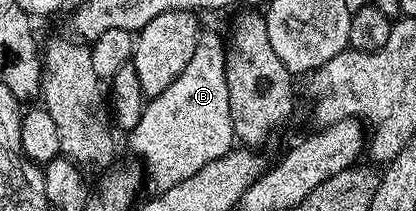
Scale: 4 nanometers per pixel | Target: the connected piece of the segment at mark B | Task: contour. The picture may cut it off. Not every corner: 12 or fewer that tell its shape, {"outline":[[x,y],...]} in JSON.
{"outline":[[203,30],[128,132],[167,191],[235,146],[226,53]]}

